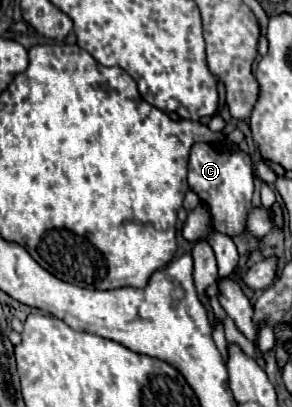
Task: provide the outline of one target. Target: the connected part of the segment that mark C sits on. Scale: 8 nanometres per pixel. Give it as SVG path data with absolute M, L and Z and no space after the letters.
M196 143L190 151L188 163L188 185L212 213L212 227L230 237L244 231L246 215L252 209L252 191L254 191L252 163L244 151L226 153L218 145Z

